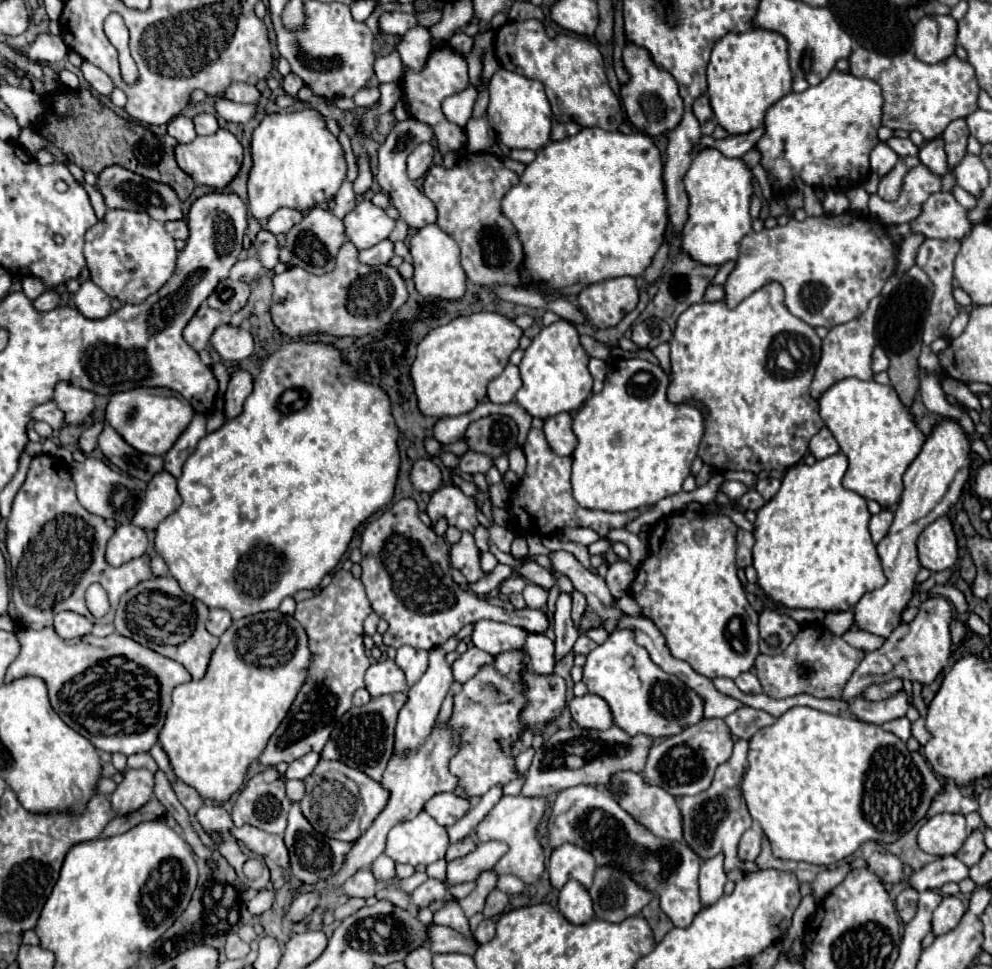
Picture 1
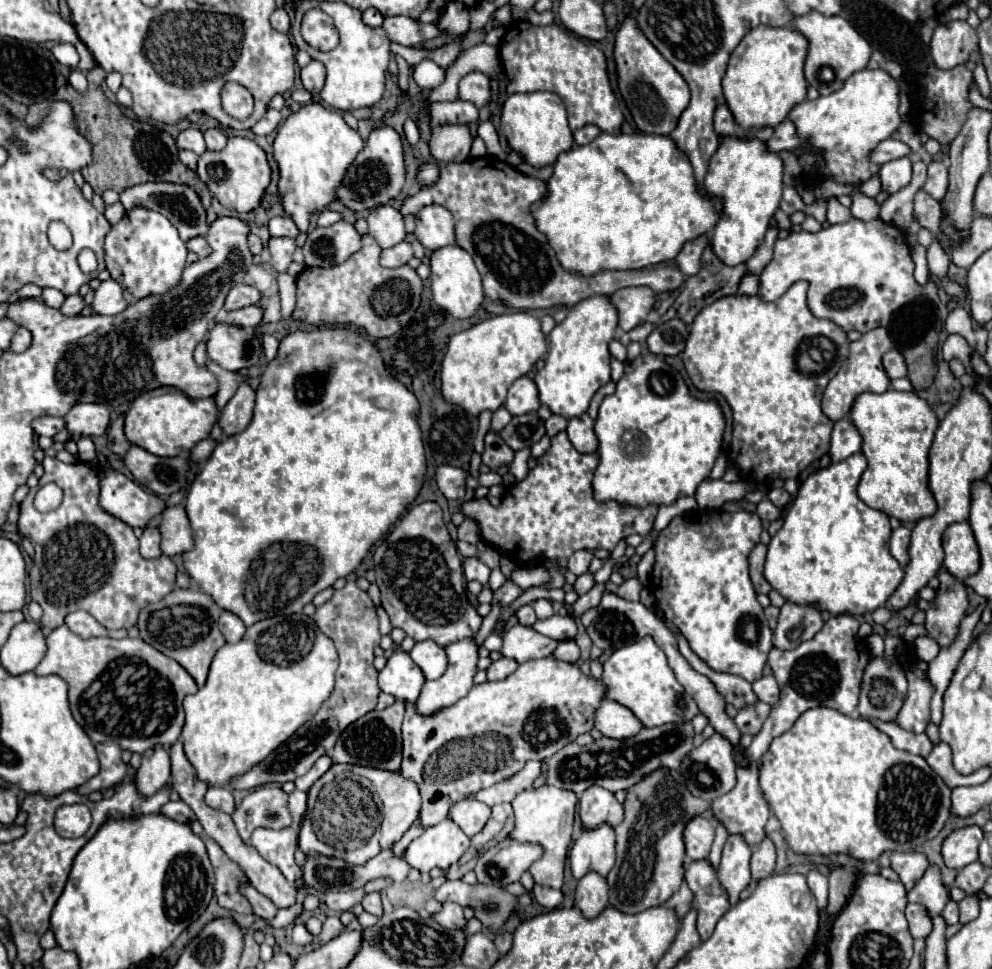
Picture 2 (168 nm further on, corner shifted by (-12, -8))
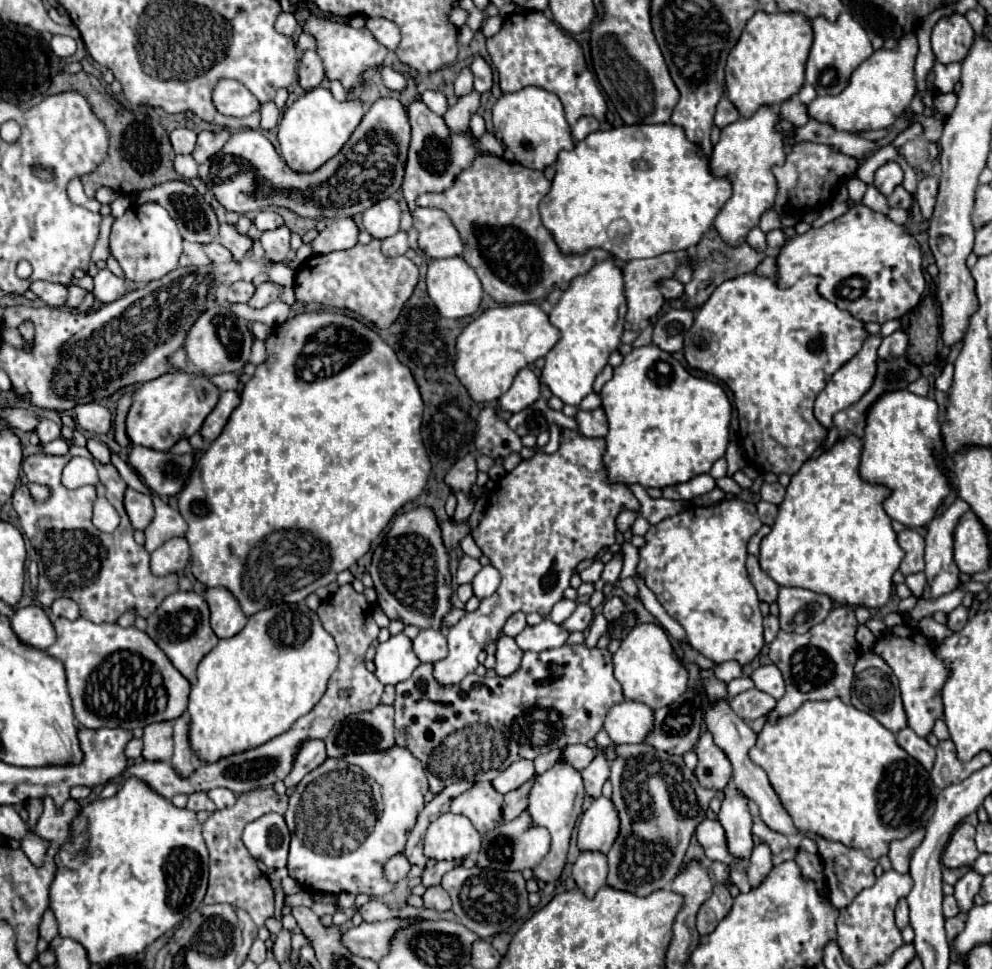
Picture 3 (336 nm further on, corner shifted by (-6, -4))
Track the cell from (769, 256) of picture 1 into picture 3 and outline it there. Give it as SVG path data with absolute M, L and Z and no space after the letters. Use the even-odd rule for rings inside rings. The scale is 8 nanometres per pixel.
M857 204L849 208L841 218L835 222L829 222L821 228L811 228L805 234L797 234L791 238L779 252L777 258L777 284L781 288L795 284L801 276L813 274L821 276L819 294L833 304L837 304L841 310L849 310L863 322L887 322L893 318L901 318L905 312L915 308L925 294L925 276L921 268L921 250L919 242L909 234L905 226L899 226L891 222L885 214L873 212L863 204Z

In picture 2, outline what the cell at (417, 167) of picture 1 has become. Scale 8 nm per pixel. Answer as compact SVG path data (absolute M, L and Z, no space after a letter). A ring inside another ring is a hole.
M439 126L433 130L429 150L431 158L437 162L463 162L469 156L471 148L471 134L467 126Z

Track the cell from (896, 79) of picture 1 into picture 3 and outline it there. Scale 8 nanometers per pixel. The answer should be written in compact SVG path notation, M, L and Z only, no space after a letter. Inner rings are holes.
M935 62L933 72L935 72L935 88L937 88L937 92L941 92L941 94L953 92L955 84L961 78L961 64L957 64L957 62L955 64Z

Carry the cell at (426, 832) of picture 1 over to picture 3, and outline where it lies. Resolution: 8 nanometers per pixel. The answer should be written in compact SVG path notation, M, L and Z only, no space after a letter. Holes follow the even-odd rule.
M447 812L425 834L425 856L435 860L461 860L481 850L481 834L467 816Z

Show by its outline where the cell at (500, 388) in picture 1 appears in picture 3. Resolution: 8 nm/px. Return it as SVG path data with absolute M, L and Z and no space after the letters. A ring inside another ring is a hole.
M523 368L513 386L499 398L499 406L507 412L521 412L523 408L527 408L529 404L533 404L537 398L541 396L539 392L539 380L537 376L529 370L529 368Z

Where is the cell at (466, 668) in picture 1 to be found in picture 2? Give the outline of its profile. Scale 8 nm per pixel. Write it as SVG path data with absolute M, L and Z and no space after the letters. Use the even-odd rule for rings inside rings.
M499 658L499 660L495 660L489 668L487 668L487 680L503 680L503 678L507 678L511 672L515 672L517 670L517 662L515 660L511 660L511 658Z

